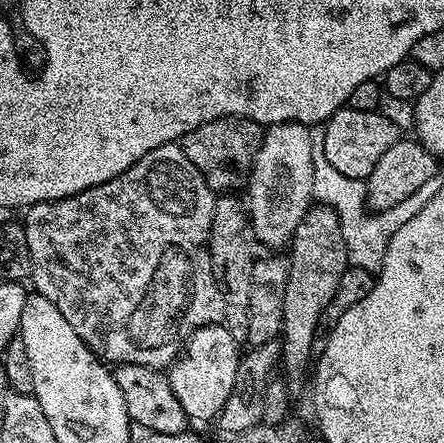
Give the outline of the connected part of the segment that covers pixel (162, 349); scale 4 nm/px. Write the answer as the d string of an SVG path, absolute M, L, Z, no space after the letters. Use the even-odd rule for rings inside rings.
M165 142L159 148L151 148L147 156L135 160L127 172L99 184L95 188L87 188L70 198L55 200L54 202L40 202L28 207L24 211L23 225L27 236L27 248L31 252L32 289L38 294L47 296L59 312L67 319L67 324L75 328L78 336L89 345L90 350L98 358L109 364L125 363L127 365L147 365L156 368L165 368L177 361L185 342L199 328L220 323L225 316L225 296L213 278L213 269L209 259L209 229L213 219L213 203L215 192L203 180L199 168L187 160L180 145Z

